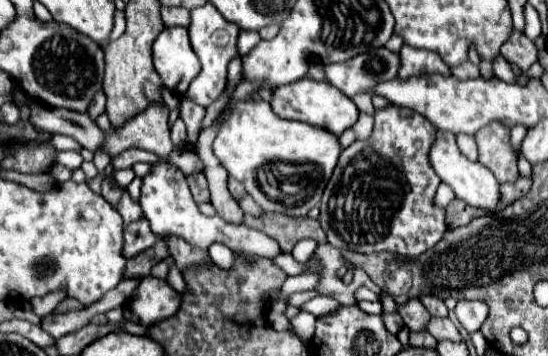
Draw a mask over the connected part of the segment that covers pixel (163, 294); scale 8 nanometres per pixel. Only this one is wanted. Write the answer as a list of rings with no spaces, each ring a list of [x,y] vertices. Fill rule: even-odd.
[[[145,277],[139,281],[139,287],[125,305],[123,319],[149,327],[151,323],[177,313],[177,305],[181,305],[181,297],[167,285],[167,281]]]

